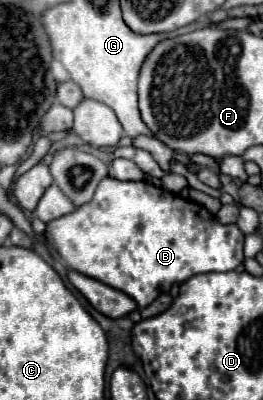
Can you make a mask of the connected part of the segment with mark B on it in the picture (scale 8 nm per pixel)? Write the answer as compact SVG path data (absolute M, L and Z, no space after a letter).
M105 177L91 203L81 205L71 215L63 215L51 223L43 233L47 243L67 261L73 271L93 277L113 289L129 295L139 309L151 305L161 293L169 291L173 283L183 283L197 273L233 271L243 263L243 233L237 225L223 225L203 205L185 197L173 195L163 187L147 181L119 181Z

